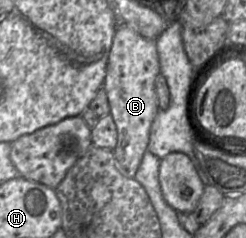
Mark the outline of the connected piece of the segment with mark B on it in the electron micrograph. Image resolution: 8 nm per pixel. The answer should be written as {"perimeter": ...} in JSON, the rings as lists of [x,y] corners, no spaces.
{"perimeter":[[[125,23],[118,24],[108,58],[103,87],[107,93],[110,114],[117,129],[117,143],[113,155],[118,170],[127,178],[134,178],[148,148],[152,122],[159,111],[155,79],[160,73],[156,40],[136,33]]]}

